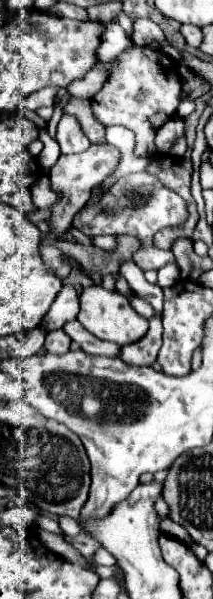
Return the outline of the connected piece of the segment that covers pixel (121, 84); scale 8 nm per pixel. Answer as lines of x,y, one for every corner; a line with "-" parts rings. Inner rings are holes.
128,35
130,45
114,59
114,67
102,85
102,89
90,99
92,113
98,121
110,121
112,125
126,125
126,129
134,131
136,147
134,153
138,157
148,157
156,153
154,135
156,131
170,121
180,105
182,95
182,79
178,71
178,63
168,57
164,51
154,49
150,45
136,45
132,35

